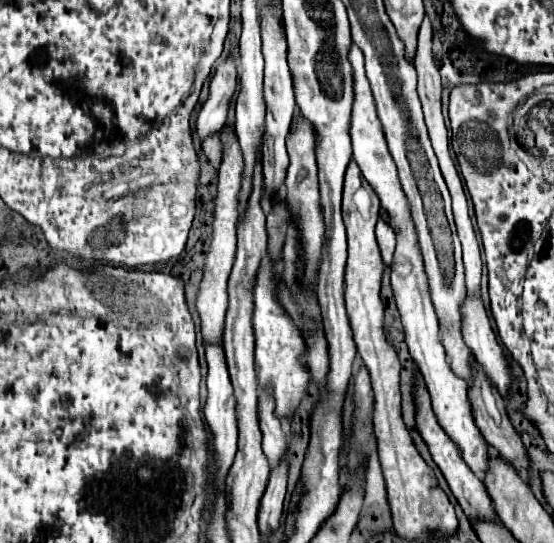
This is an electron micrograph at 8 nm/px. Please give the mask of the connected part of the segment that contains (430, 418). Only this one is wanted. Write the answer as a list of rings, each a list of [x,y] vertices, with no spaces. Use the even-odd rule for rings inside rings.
[[[419,379],[417,381],[417,393],[415,393],[415,401],[417,401],[417,427],[419,427],[419,433],[421,437],[425,439],[429,451],[431,451],[431,457],[433,461],[437,463],[437,467],[441,469],[441,473],[445,475],[455,499],[459,501],[461,509],[465,511],[467,519],[471,521],[471,525],[475,525],[477,521],[495,521],[497,519],[497,513],[493,509],[493,503],[485,491],[485,485],[481,479],[477,479],[473,475],[473,471],[469,471],[469,467],[465,465],[465,461],[461,459],[459,455],[459,449],[455,447],[455,443],[445,435],[445,431],[439,427],[435,415],[433,415],[433,409],[431,409],[431,401],[429,401],[429,395],[427,395],[427,389],[423,385],[423,381]]]

